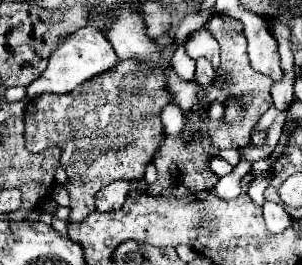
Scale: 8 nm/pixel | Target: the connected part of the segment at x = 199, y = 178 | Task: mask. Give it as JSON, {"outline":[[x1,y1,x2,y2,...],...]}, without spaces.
{"outline":[[195,133,195,141,191,141,191,145,187,145,187,149,183,149,183,145,179,145,177,135,165,137,165,143,161,145,161,149,153,161,153,165,157,167,157,173,159,173,159,181,149,185,149,193,161,193,163,181,167,181,167,185,181,183,183,187,187,187,189,193,211,189,217,183,217,177,207,173,207,165,203,165,203,161,207,161,207,157,209,155,199,145,199,133]]}

